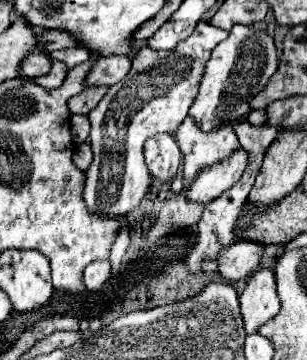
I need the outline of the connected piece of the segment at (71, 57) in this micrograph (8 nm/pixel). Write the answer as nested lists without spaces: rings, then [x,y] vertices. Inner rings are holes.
[[[66,48],[66,50],[58,50],[56,54],[52,54],[52,58],[56,56],[58,60],[66,62],[68,68],[72,68],[72,66],[76,66],[76,64],[86,60],[86,52],[88,52],[86,48]]]

